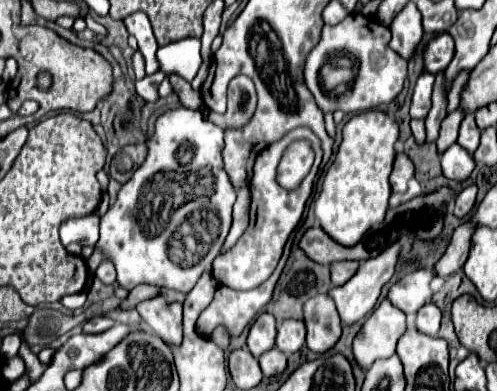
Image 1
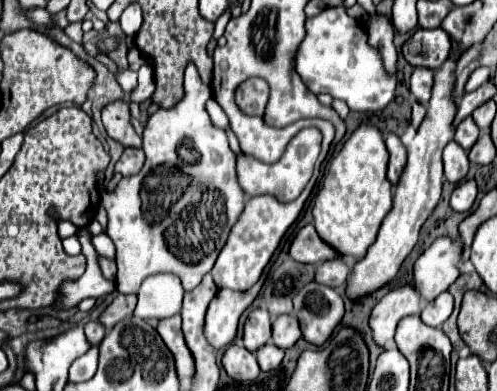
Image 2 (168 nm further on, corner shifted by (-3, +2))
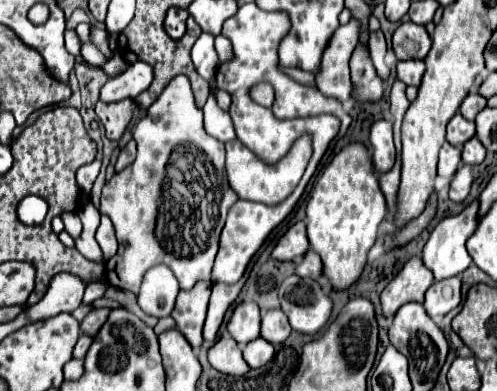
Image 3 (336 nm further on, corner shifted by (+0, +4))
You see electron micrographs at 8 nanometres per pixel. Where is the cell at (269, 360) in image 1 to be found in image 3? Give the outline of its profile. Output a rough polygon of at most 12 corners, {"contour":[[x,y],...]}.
{"contour":[[262,337],[244,345],[252,369],[266,365],[274,347]]}

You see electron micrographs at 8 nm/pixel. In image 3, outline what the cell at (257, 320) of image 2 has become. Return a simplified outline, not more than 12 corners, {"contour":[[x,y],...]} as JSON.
{"contour":[[252,301],[234,309],[228,333],[246,345],[260,337],[260,309]]}

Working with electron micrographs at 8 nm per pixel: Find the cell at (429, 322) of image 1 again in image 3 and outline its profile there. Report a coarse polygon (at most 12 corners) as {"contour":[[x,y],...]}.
{"contour":[[460,275],[432,283],[424,309],[446,315],[460,303]]}

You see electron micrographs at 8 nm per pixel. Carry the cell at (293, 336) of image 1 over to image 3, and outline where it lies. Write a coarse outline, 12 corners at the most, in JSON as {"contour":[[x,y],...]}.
{"contour":[[282,309],[266,311],[260,337],[278,345],[292,327]]}

